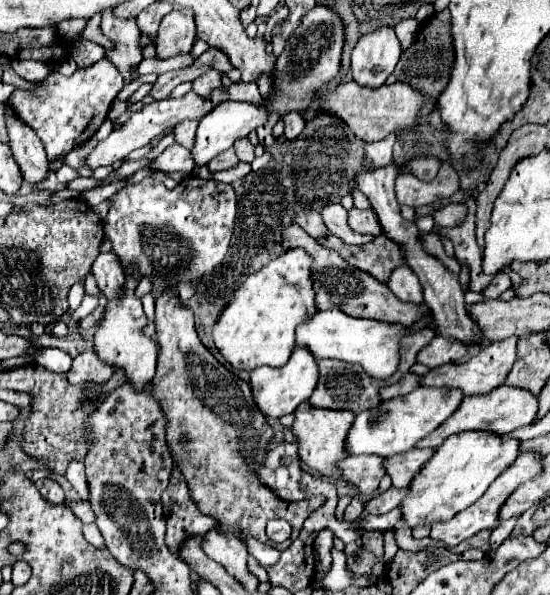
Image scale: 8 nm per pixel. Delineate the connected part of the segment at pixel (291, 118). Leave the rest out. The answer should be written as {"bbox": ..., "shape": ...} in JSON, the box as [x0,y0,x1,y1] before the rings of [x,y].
{"bbox":[283,112,307,140],"shape":[[[289,112],[287,116],[283,116],[283,122],[285,122],[285,138],[287,140],[295,140],[307,124],[307,122],[303,122],[303,116],[297,112]]]}

